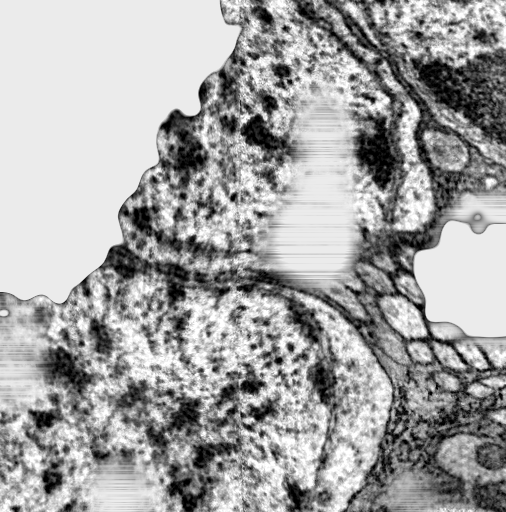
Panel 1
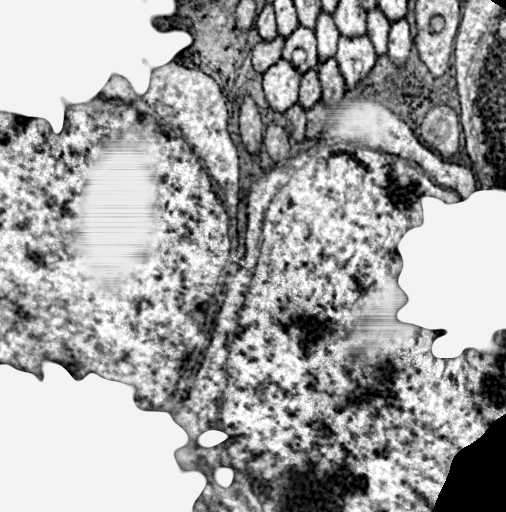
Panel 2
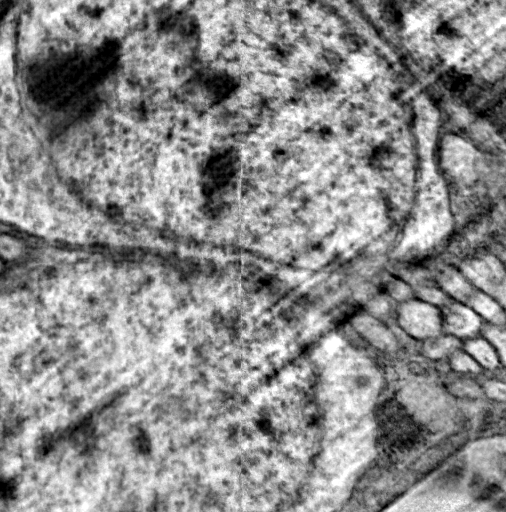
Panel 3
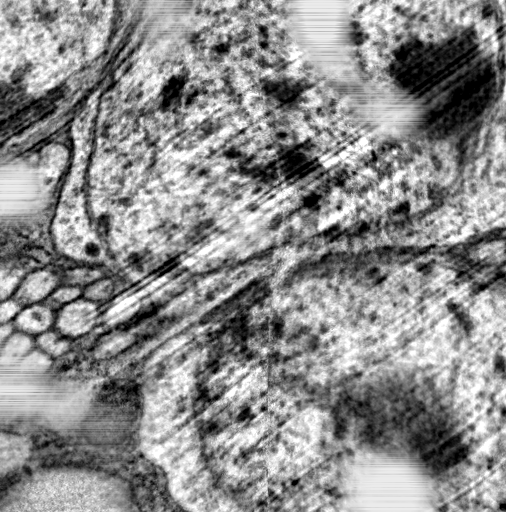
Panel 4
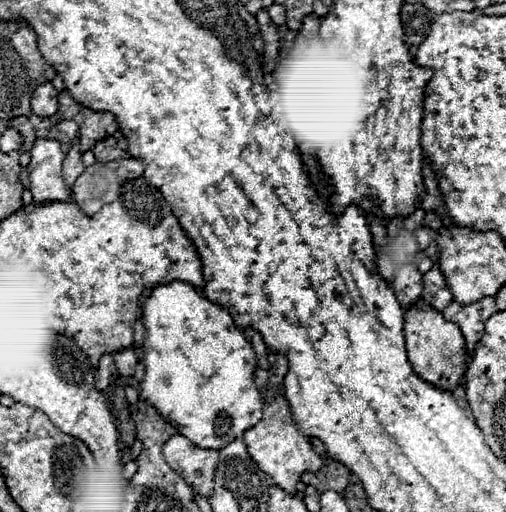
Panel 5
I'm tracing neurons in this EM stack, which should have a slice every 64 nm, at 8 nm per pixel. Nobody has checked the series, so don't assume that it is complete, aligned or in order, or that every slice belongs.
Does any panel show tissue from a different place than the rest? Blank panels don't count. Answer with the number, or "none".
5

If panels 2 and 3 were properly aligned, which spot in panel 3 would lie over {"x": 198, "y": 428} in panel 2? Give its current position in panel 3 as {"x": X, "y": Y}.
{"x": 77, "y": 216}

